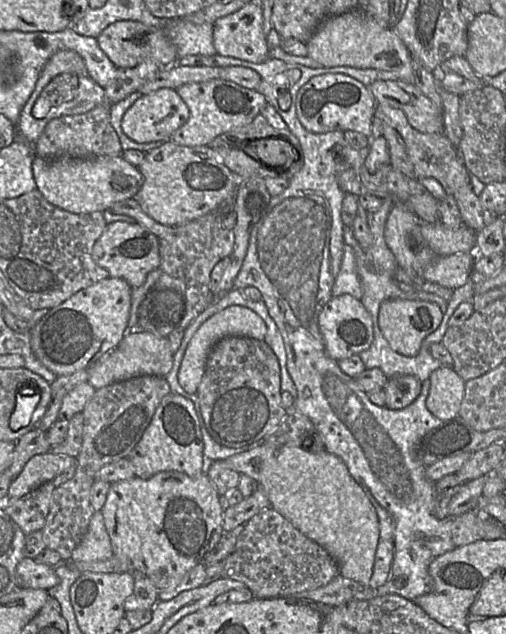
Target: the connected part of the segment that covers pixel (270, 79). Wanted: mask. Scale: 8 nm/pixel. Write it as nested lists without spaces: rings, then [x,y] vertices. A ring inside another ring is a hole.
[[[216,53],[210,56],[186,56],[178,59],[178,64],[242,66],[254,70],[261,77],[257,91],[264,95],[267,104],[277,109],[289,131],[299,140],[302,166],[290,179],[288,187],[280,195],[271,198],[252,228],[233,289],[254,287],[261,292],[268,314],[284,339],[285,367],[296,388],[295,411],[311,420],[324,441],[325,450],[342,460],[351,477],[371,500],[379,520],[379,542],[367,585],[338,574],[323,587],[287,597],[309,599],[329,607],[389,594],[414,601],[432,589],[430,563],[457,547],[450,536],[450,520],[440,520],[433,513],[435,483],[426,477],[426,466],[416,454],[416,444],[420,438],[443,421],[426,407],[429,379],[422,381],[420,394],[413,403],[401,410],[391,410],[373,404],[355,380],[341,371],[338,361],[326,353],[318,317],[332,298],[332,287],[340,270],[344,250],[341,207],[346,193],[339,187],[337,175],[346,169],[362,166],[369,147],[350,147],[344,139],[344,131],[308,131],[300,123],[294,104],[299,89],[314,76],[341,73],[366,86],[377,80],[401,80],[401,76],[392,71],[373,68],[310,68],[271,57],[260,63],[251,63]],[[295,68],[300,70],[301,76],[285,90],[283,85],[278,84],[277,75]]]

